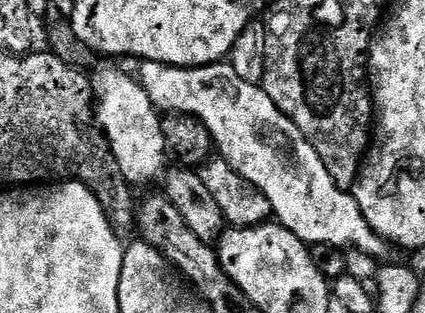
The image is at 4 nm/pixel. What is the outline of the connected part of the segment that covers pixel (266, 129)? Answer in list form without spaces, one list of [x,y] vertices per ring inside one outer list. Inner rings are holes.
[[[226,61],[216,62],[210,66],[172,66],[165,62],[143,62],[140,65],[137,80],[145,88],[149,100],[160,111],[173,114],[192,114],[209,128],[212,143],[218,153],[233,164],[233,168],[247,182],[253,184],[265,196],[269,196],[272,215],[279,224],[296,234],[302,242],[321,246],[338,246],[376,252],[385,246],[370,223],[367,222],[354,193],[337,188],[333,176],[329,176],[329,168],[321,160],[321,156],[309,144],[309,140],[297,128],[293,120],[289,120],[269,100],[262,85],[241,80],[237,72]]]

